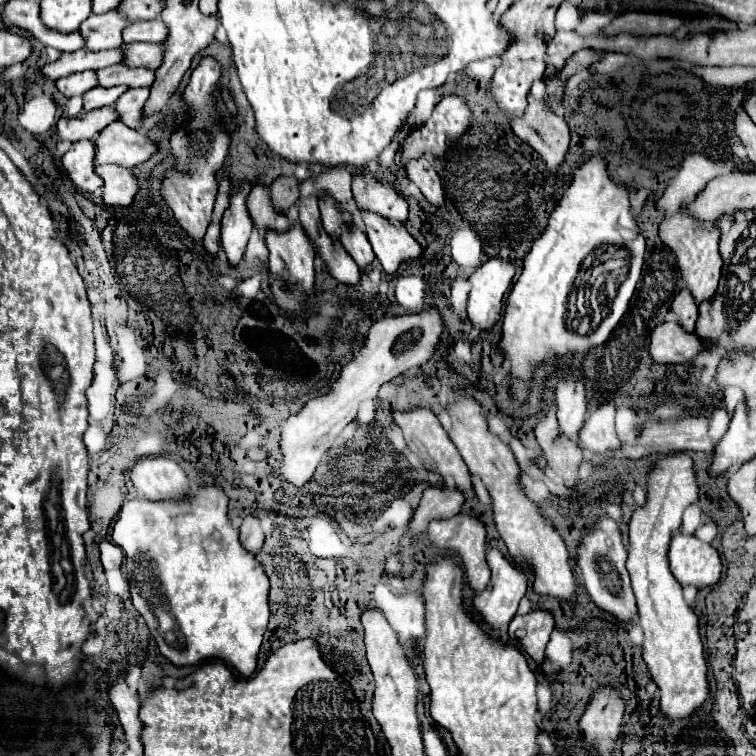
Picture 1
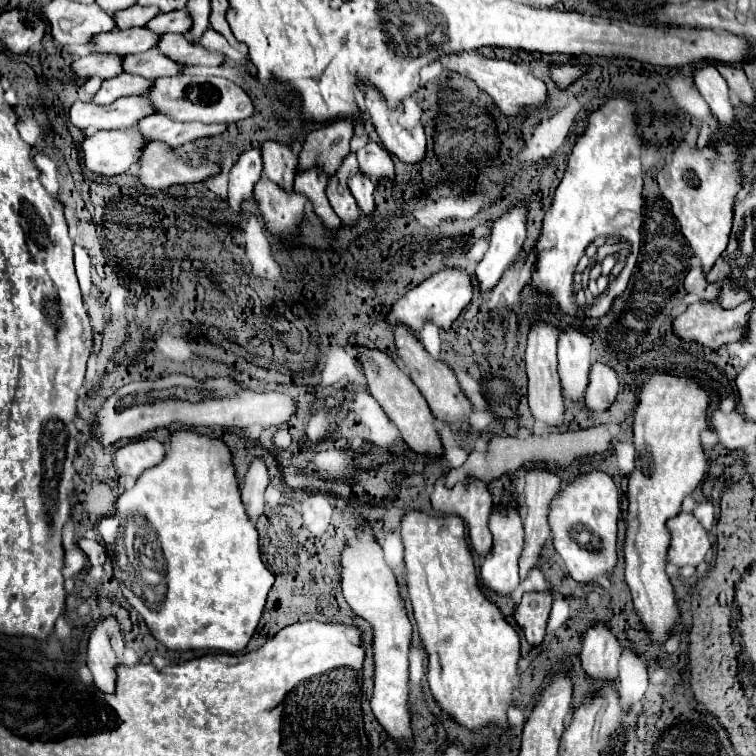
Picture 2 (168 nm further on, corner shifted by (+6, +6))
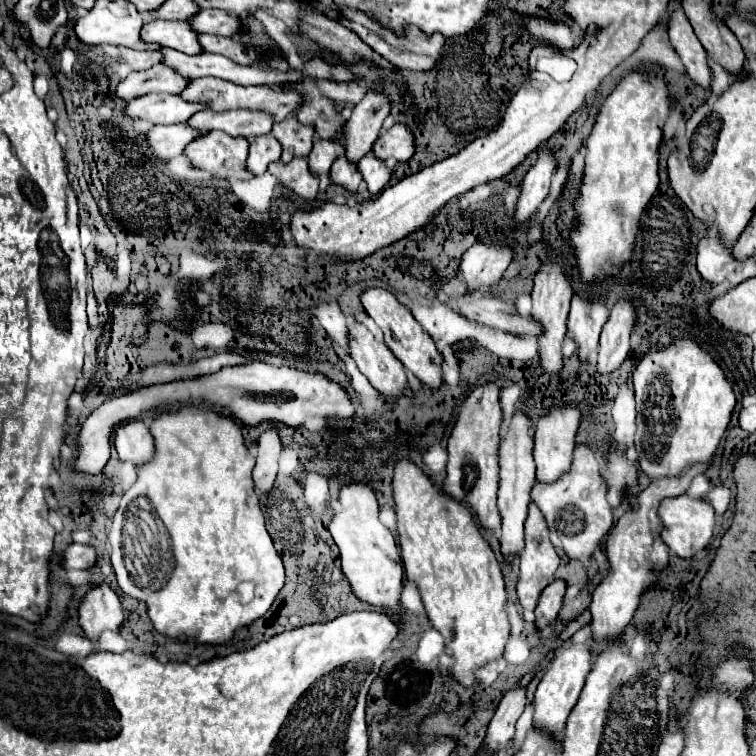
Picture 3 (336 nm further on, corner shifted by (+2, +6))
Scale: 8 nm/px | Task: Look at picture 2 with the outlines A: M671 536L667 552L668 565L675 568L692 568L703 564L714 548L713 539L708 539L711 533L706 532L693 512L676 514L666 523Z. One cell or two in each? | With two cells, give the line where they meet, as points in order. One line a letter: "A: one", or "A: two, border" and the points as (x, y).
A: one

